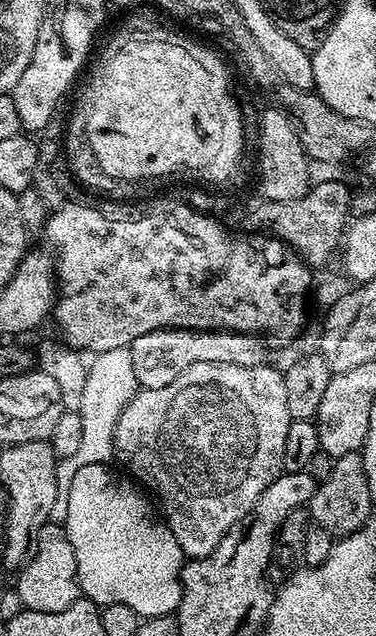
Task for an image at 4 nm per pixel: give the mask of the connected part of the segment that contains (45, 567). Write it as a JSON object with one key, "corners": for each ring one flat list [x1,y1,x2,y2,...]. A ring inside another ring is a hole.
{"corners":[[54,521,43,525,30,558,17,575,16,589,20,593,22,606,27,611,60,613,80,598,76,553,72,549,72,541,66,535,65,526]]}

